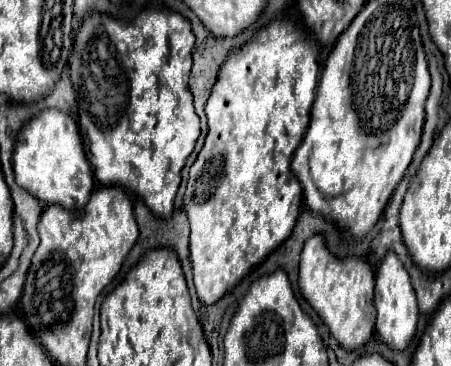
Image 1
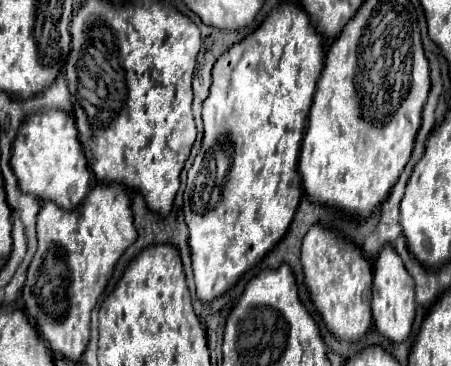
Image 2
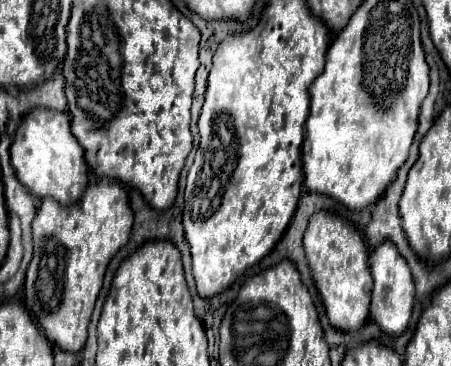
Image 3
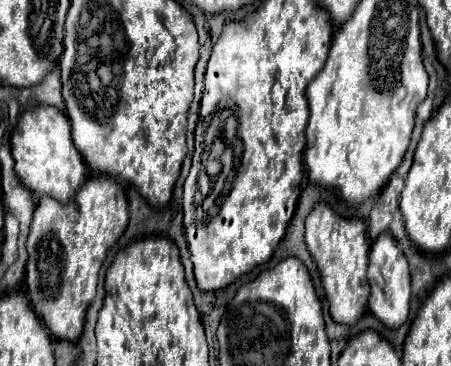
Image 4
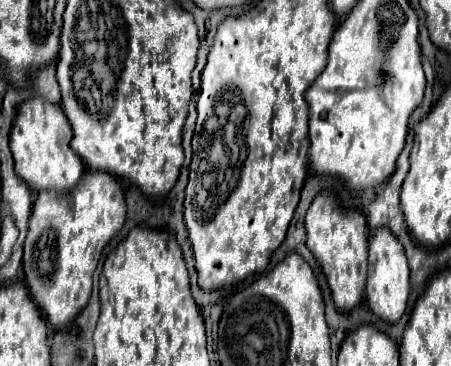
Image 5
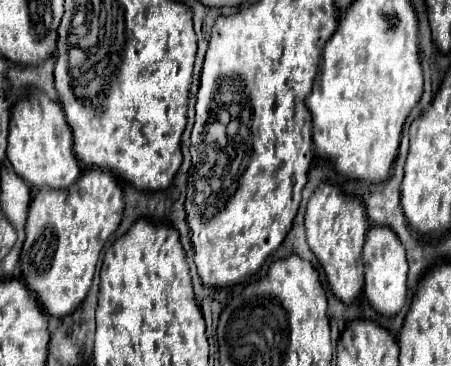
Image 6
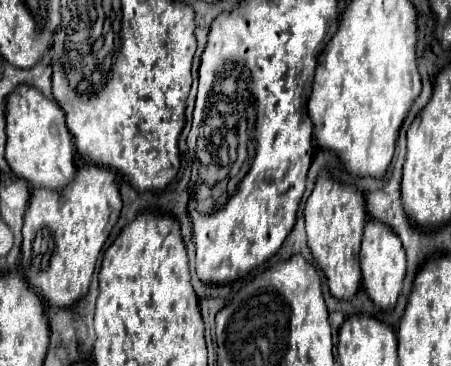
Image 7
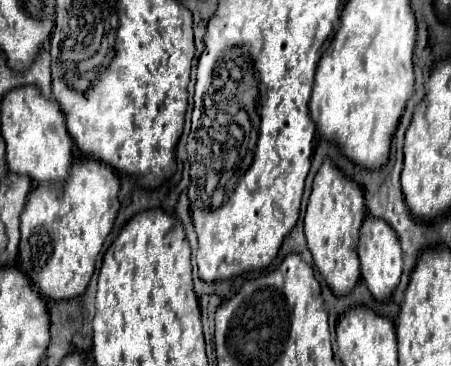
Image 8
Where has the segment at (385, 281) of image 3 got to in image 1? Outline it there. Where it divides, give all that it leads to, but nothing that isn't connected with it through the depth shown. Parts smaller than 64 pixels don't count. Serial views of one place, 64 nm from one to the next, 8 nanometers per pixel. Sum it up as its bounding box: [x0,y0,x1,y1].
[374,252,418,350]

